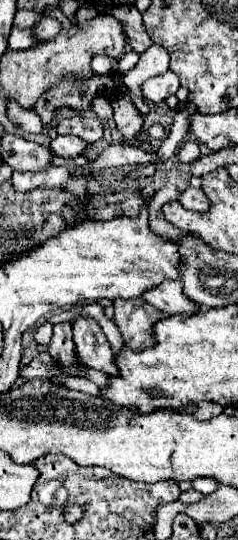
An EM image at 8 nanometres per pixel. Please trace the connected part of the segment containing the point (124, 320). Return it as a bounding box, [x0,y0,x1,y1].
[115,298,163,350]

